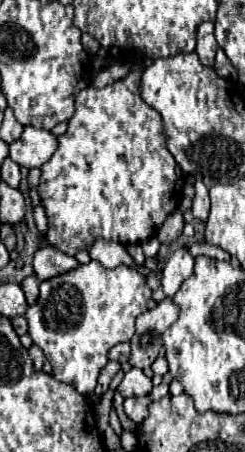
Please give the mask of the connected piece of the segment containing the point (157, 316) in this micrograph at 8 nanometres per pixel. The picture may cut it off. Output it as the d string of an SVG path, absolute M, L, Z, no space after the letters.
M165 298L153 310L143 312L137 317L137 332L131 338L131 366L149 368L163 346L161 334L171 326L171 318L179 316L179 306L173 298Z

